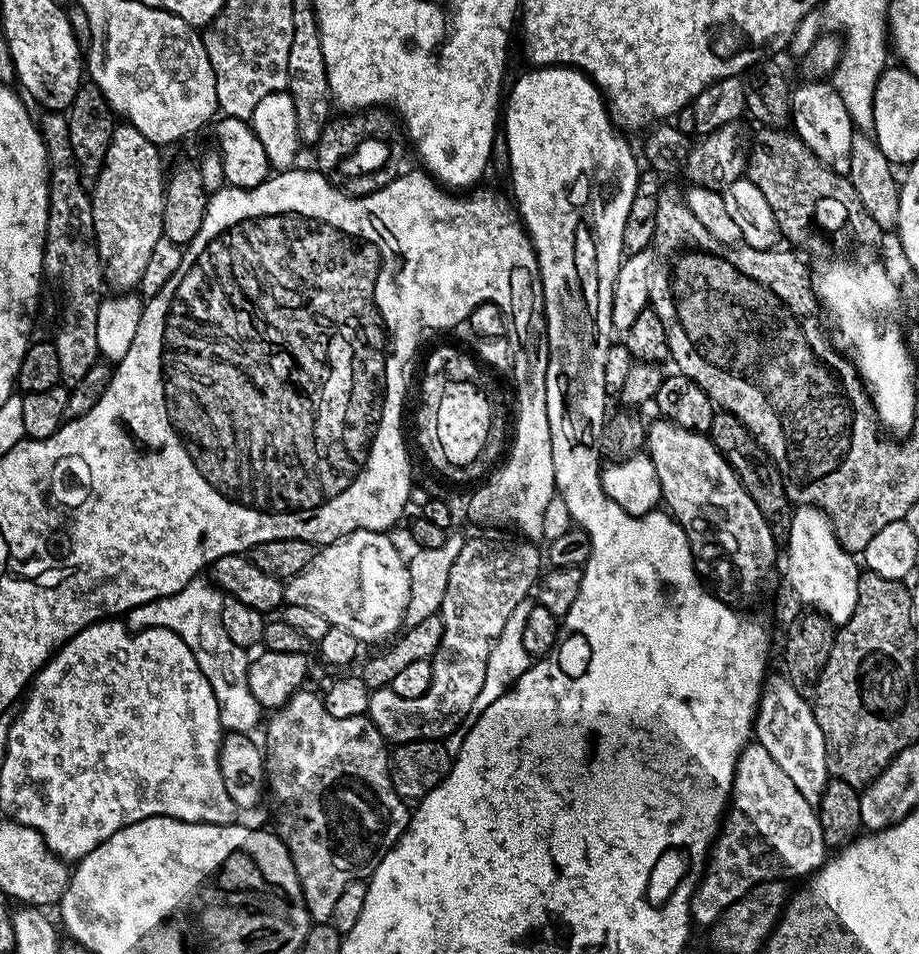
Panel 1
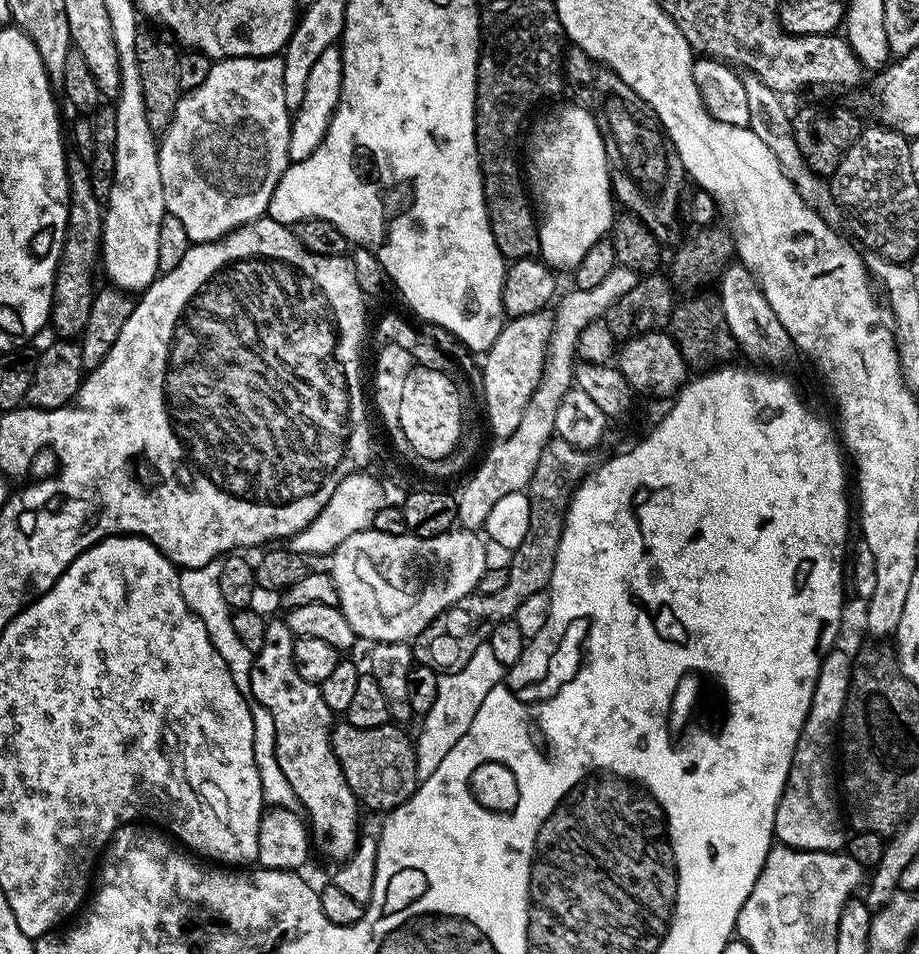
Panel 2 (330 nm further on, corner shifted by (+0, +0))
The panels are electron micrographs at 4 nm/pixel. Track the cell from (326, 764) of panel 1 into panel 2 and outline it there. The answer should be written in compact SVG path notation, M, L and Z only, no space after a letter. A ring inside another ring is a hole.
M332 742L276 744L276 757L278 766L282 766L282 774L286 774L286 782L290 782L294 790L299 807L304 807L303 815L310 825L311 843L313 840L320 847L321 854L335 862L347 860L362 836L362 808L342 774L342 766L334 754Z

